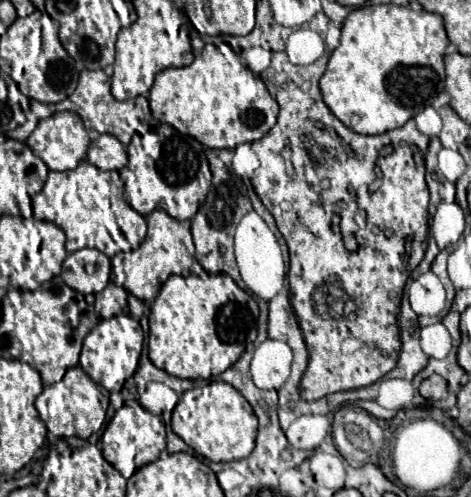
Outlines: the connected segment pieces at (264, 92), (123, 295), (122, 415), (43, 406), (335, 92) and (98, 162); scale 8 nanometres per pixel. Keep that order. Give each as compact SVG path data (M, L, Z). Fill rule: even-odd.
M212 43L196 51L192 65L164 69L156 75L148 101L154 119L172 125L184 135L192 135L210 149L234 149L240 143L258 141L274 127L278 115L278 103L272 99L262 79L252 75L242 63L236 63L236 67L228 63Z
M110 282L105 289L95 295L94 310L102 319L126 313L128 293L122 287Z
M124 405L116 411L114 419L106 425L102 435L102 453L108 463L112 463L124 479L128 479L136 469L158 459L160 451L166 449L166 427L160 417L152 415L140 405Z
M72 367L58 383L44 387L44 391L36 397L36 409L40 413L40 419L46 423L48 431L54 433L56 437L88 439L104 423L109 405L107 397L109 392L106 389L96 385L80 367Z
M364 5L354 9L344 25L340 45L332 51L326 73L320 79L320 91L332 113L360 135L380 135L402 127L444 91L444 51L448 37L442 17L424 9L398 5Z
M100 135L100 139L88 147L88 163L102 171L120 171L128 163L128 153L114 135Z

